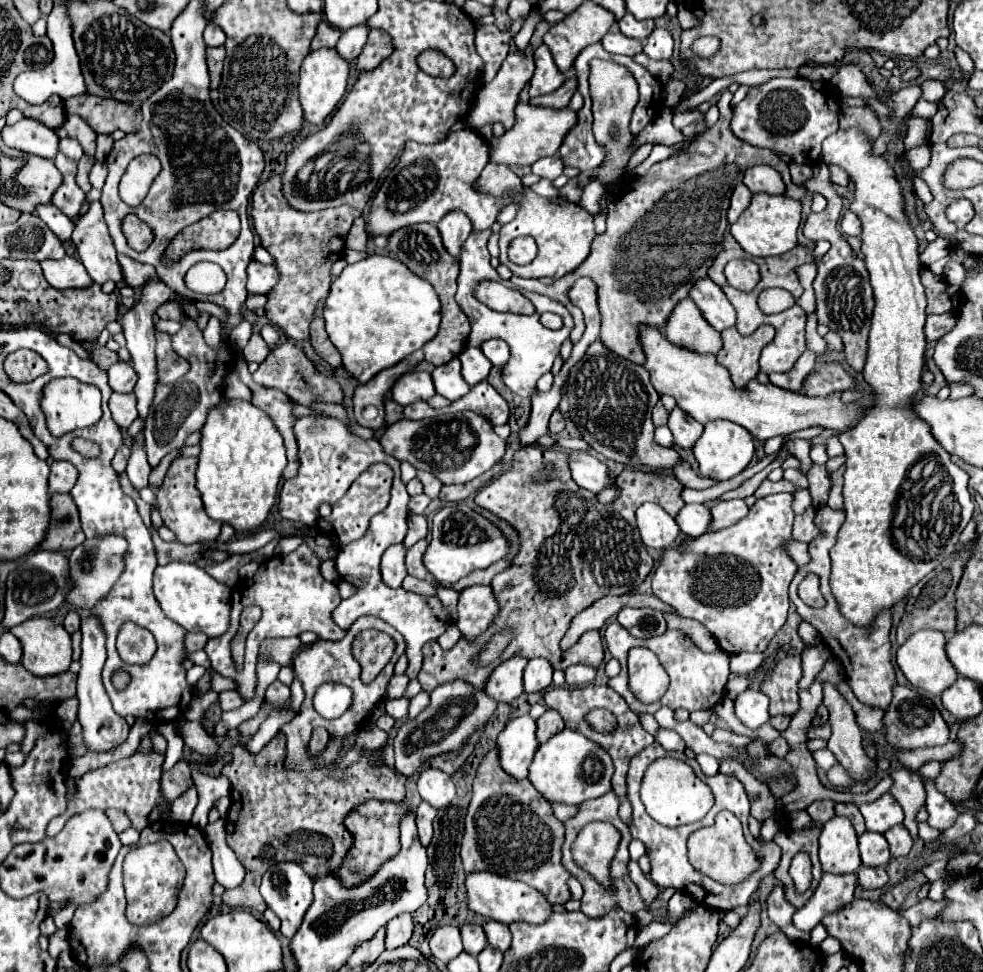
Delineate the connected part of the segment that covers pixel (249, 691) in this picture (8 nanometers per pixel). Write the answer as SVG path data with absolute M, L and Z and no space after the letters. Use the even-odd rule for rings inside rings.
M302 544L296 552L288 556L272 556L270 560L262 562L258 572L250 580L240 580L232 588L232 610L230 610L230 628L222 636L210 638L206 644L206 654L210 658L210 664L216 672L220 672L226 678L232 678L236 682L236 692L242 696L244 702L250 702L256 696L258 676L256 676L256 656L260 642L266 638L288 638L298 636L300 632L314 632L320 640L332 640L338 642L346 636L346 630L338 628L332 622L332 610L340 604L340 592L334 582L328 582L320 574L322 560L312 552L308 544ZM256 604L262 608L262 618L252 628L252 632L246 638L246 656L244 656L244 670L236 672L232 656L230 656L230 640L238 630L238 618L244 606Z

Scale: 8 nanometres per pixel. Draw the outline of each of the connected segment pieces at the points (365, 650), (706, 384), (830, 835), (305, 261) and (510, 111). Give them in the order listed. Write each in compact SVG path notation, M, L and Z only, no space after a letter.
M364 630L354 640L354 658L361 665L361 680L367 684L378 676L394 652L394 640L378 630Z
M640 328L640 338L646 354L644 366L650 372L650 380L656 392L660 396L670 394L676 404L700 424L706 424L710 420L732 420L744 426L754 438L768 440L812 426L840 434L858 424L866 414L866 408L860 404L844 404L838 392L824 398L806 396L802 392L778 388L774 384L760 384L758 380L750 382L746 388L738 388L730 380L728 370L720 366L714 356L700 356L688 352L686 348L674 346L656 328Z
M834 816L822 826L820 862L824 872L832 874L848 874L860 868L858 836L850 820Z
M274 176L258 184L252 196L252 220L254 230L260 236L262 246L274 258L274 266L280 272L278 284L268 292L266 318L278 326L288 338L296 342L308 340L310 320L316 304L330 292L330 268L344 256L346 236L352 222L362 216L354 208L326 208L322 212L298 212L286 204L282 194L282 178Z
M514 52L508 54L506 60L502 62L496 78L492 82L486 82L482 86L482 90L478 92L478 100L472 106L472 110L466 116L466 122L472 128L480 128L484 124L494 124L494 122L502 122L506 128L510 128L514 124L514 106L518 104L518 96L520 90L524 88L524 84L532 78L534 72L534 62L532 62L532 54L522 54L522 52Z

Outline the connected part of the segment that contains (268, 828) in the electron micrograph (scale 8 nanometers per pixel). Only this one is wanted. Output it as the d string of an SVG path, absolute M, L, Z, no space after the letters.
M278 733L258 754L248 754L242 746L234 746L232 760L222 768L222 774L232 784L232 804L226 818L226 832L228 846L236 852L246 868L246 878L238 888L222 894L224 904L250 908L262 914L266 910L266 902L262 900L258 888L264 872L272 862L298 862L312 878L328 874L342 864L342 858L352 844L352 836L342 824L346 812L372 798L392 802L404 800L406 778L388 766L372 768L368 764L370 754L362 756L360 762L346 770L336 768L355 741L356 734L353 734L352 744L344 741L338 758L332 764L320 762L316 770L306 774L292 770L286 772L286 738L283 734Z

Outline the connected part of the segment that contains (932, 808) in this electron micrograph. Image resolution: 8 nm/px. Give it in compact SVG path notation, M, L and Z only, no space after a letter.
M922 778L922 780L926 784L926 792L928 792L928 798L926 798L926 810L930 814L928 824L934 826L934 828L938 828L938 830L950 828L956 822L956 818L960 816L958 808L936 790L934 782L930 782L926 778Z

